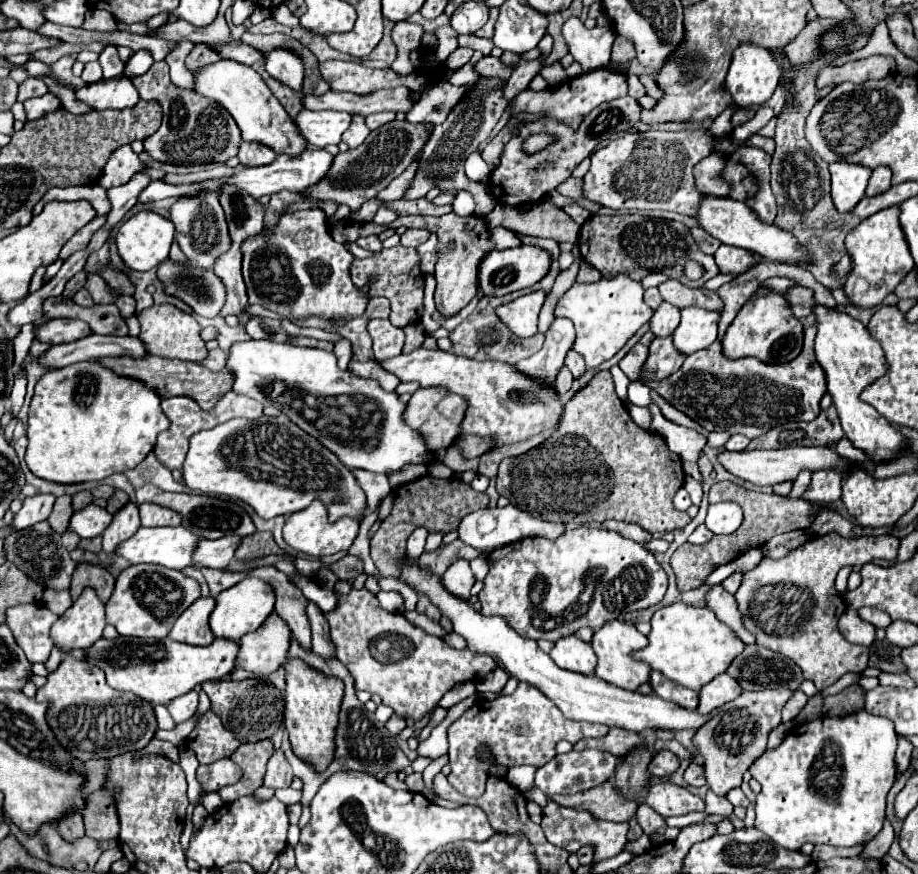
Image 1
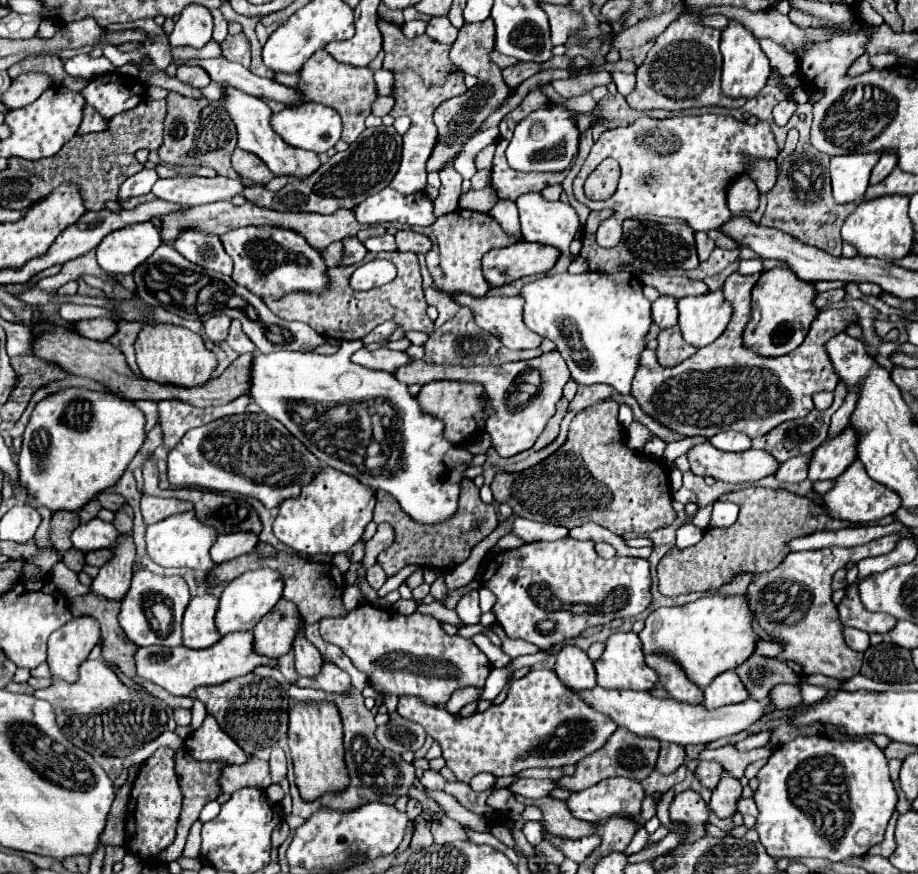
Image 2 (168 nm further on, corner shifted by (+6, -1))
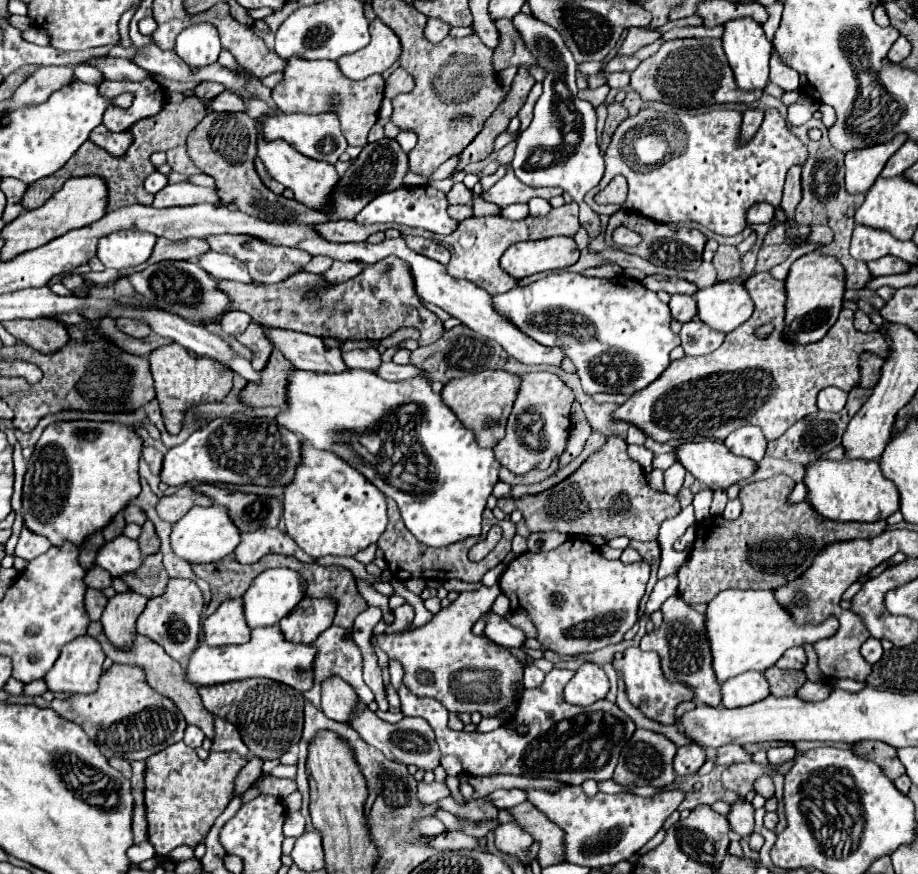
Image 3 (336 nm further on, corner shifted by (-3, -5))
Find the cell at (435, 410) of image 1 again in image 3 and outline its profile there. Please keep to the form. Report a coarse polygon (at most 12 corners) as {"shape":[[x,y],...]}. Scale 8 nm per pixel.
{"shape":[[504,370],[450,380],[442,402],[480,448],[504,438],[520,380]]}

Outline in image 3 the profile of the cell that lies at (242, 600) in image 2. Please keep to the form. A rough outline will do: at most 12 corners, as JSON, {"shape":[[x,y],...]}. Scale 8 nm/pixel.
{"shape":[[290,568],[264,570],[242,596],[250,628],[274,626],[304,598]]}

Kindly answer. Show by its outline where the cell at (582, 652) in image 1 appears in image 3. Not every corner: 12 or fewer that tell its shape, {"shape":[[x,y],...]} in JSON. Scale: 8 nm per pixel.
{"shape":[[584,662],[564,688],[568,704],[588,706],[610,690],[604,670]]}

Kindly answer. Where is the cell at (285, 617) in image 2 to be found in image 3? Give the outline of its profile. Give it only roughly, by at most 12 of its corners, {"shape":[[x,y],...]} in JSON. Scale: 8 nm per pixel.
{"shape":[[302,598],[280,620],[288,642],[312,644],[330,628],[334,600]]}

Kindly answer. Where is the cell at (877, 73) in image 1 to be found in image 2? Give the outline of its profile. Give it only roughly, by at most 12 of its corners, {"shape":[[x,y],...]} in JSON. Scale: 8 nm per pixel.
{"shape":[[894,53],[875,54],[871,64],[877,70],[897,66],[898,57]]}

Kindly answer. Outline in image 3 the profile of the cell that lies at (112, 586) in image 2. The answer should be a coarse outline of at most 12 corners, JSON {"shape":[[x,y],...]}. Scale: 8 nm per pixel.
{"shape":[[134,590],[108,598],[100,622],[122,648],[130,646],[148,598]]}

